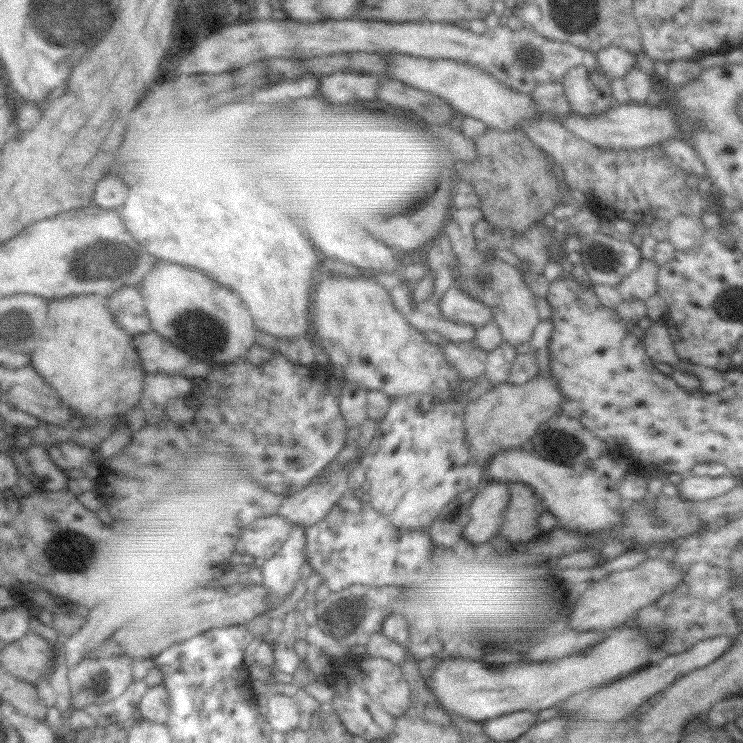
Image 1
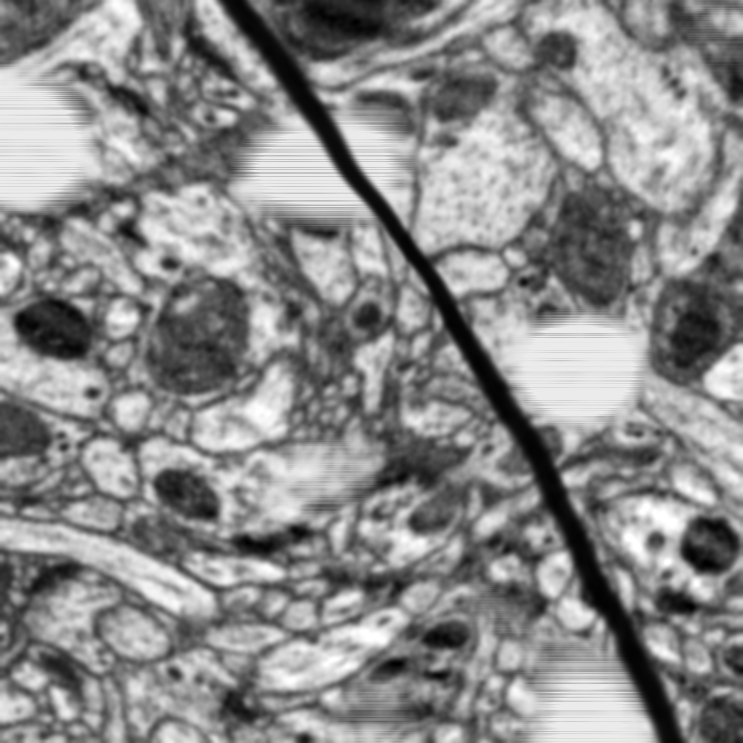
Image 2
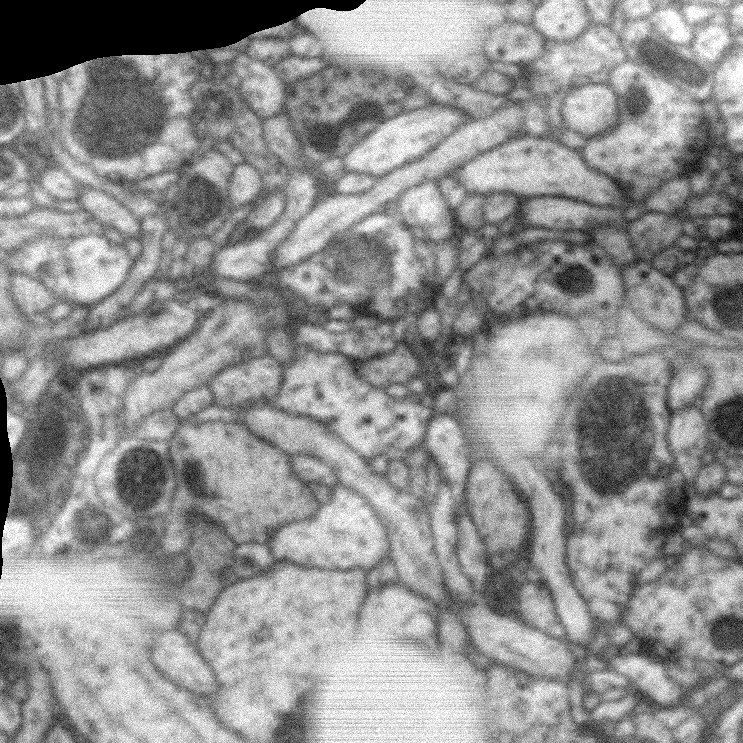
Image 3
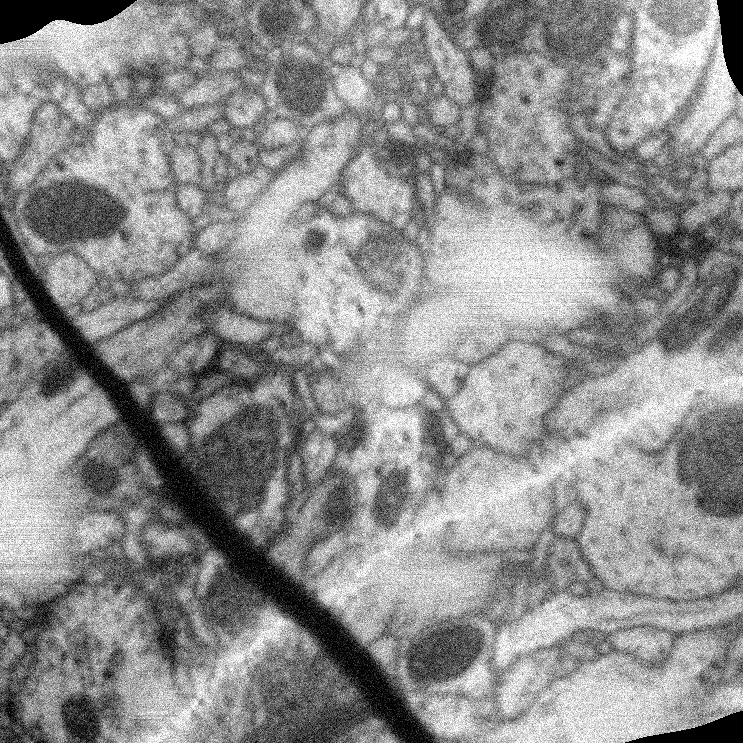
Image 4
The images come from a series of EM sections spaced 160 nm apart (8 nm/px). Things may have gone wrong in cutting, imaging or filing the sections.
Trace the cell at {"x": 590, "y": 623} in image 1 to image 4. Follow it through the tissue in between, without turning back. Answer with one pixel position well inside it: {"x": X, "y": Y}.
{"x": 68, "y": 283}

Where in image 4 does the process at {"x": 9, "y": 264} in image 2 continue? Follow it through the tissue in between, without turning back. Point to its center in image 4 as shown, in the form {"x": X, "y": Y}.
{"x": 393, "y": 11}

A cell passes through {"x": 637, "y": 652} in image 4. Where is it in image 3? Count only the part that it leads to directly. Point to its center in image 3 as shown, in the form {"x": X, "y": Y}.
{"x": 177, "y": 661}

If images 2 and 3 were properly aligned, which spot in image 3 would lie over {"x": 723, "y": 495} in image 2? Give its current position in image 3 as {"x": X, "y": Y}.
{"x": 22, "y": 300}

